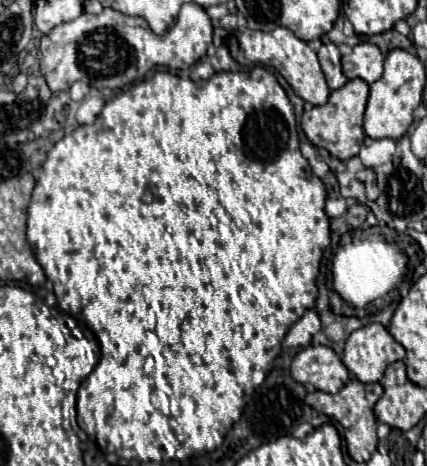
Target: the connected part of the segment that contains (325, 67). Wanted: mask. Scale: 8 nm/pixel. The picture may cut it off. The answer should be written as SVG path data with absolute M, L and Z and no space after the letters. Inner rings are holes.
M333 43L323 44L317 56L328 86L332 90L344 86L348 78L342 74L341 54L338 47Z

